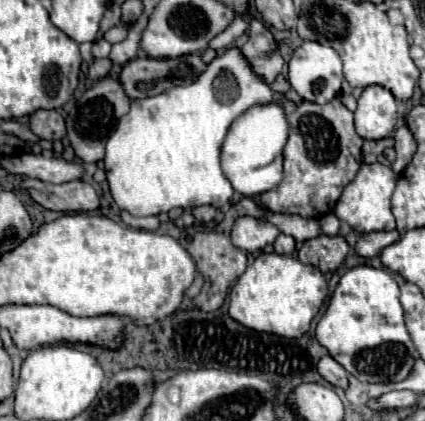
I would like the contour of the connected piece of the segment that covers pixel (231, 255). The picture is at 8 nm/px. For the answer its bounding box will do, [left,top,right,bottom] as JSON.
[179,226,247,312]

